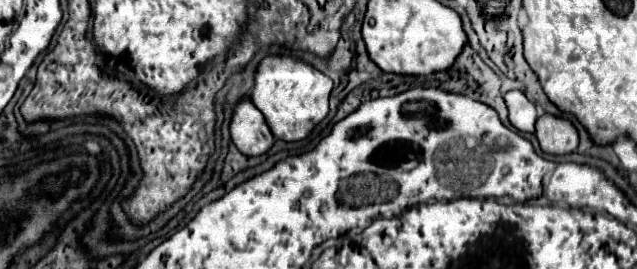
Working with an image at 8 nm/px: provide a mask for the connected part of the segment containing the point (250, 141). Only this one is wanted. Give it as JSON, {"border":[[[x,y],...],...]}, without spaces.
{"border":[[[250,100],[238,102],[230,124],[230,134],[236,148],[248,158],[262,156],[274,146],[274,136],[262,112]]]}

